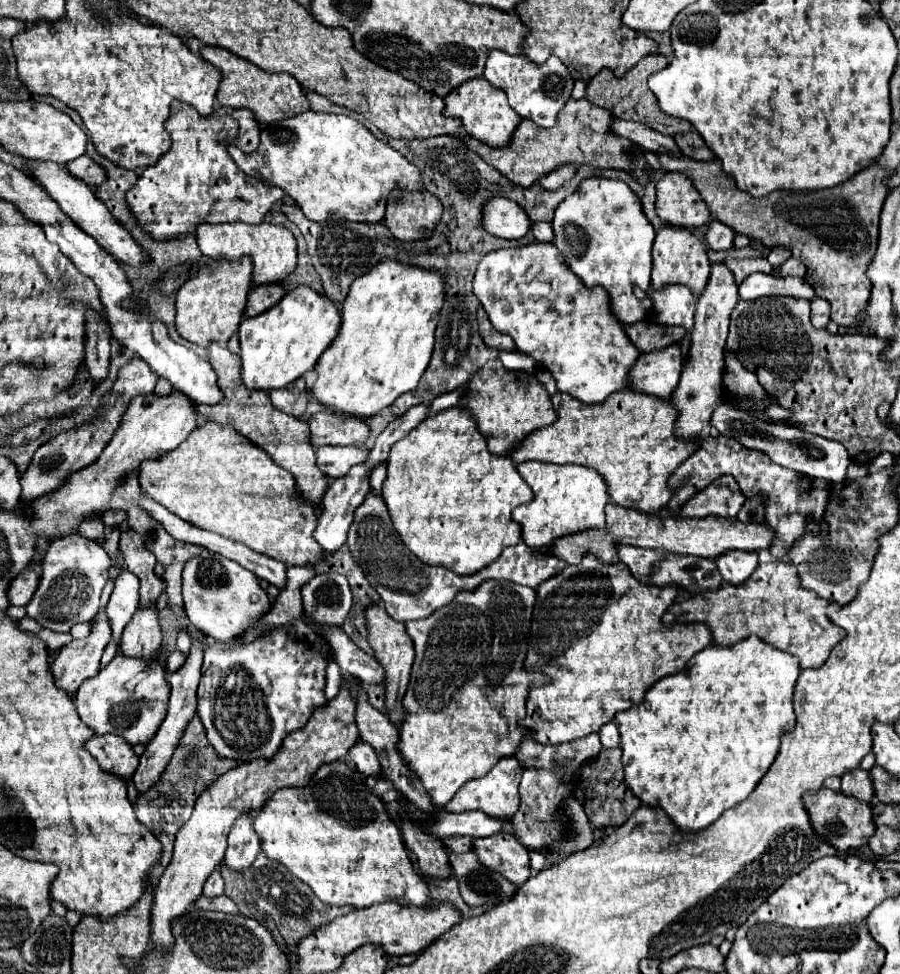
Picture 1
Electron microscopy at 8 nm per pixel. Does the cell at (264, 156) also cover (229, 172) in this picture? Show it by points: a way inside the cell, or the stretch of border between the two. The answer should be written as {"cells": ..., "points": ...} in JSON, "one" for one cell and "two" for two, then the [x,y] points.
{"cells":"two","points":[[233,147],[229,147],[229,153],[232,160],[240,167],[240,170],[243,170],[251,177],[263,181],[265,185],[281,188],[286,196]]}

